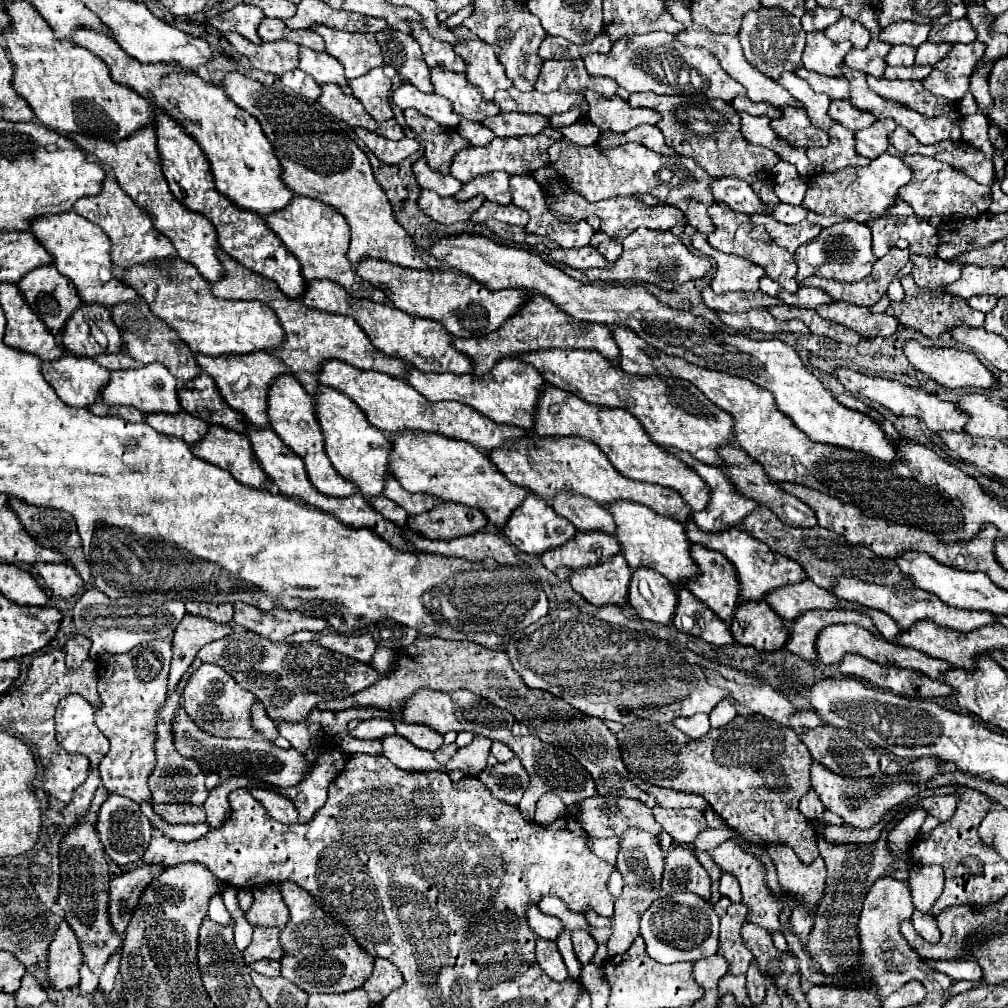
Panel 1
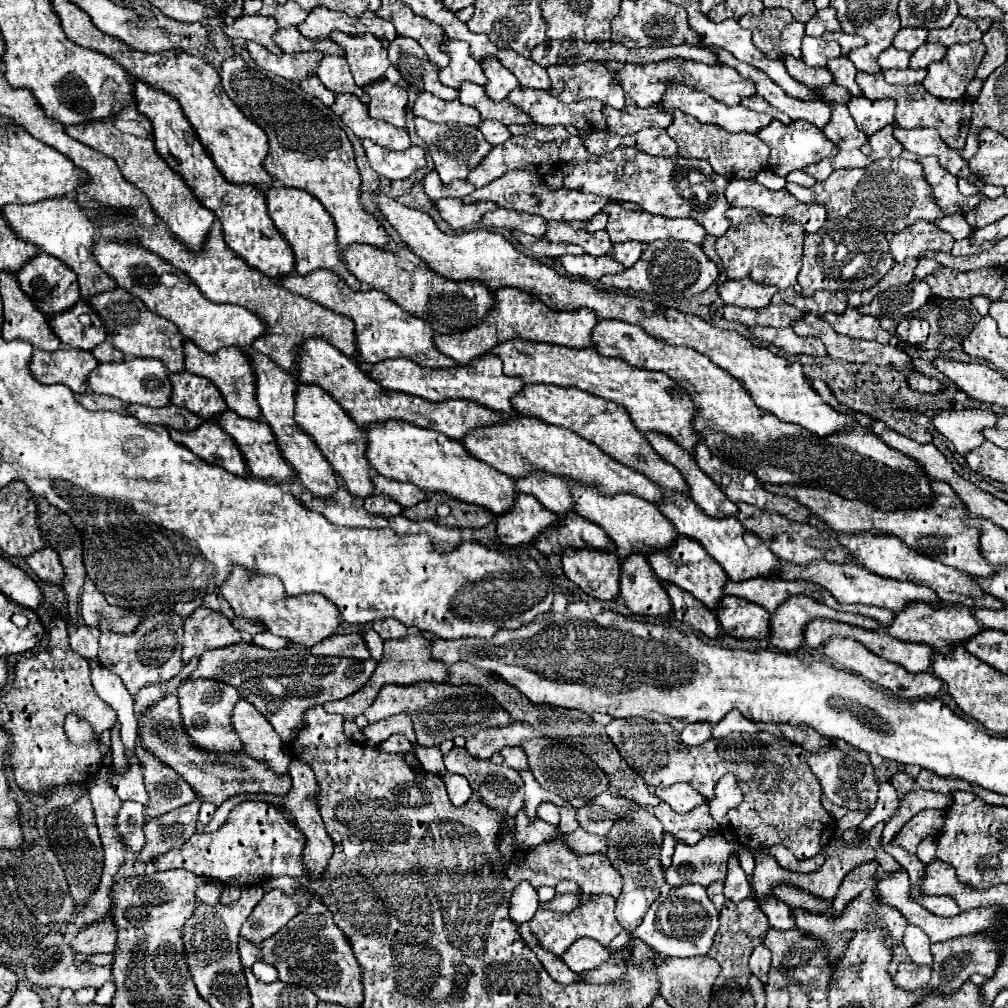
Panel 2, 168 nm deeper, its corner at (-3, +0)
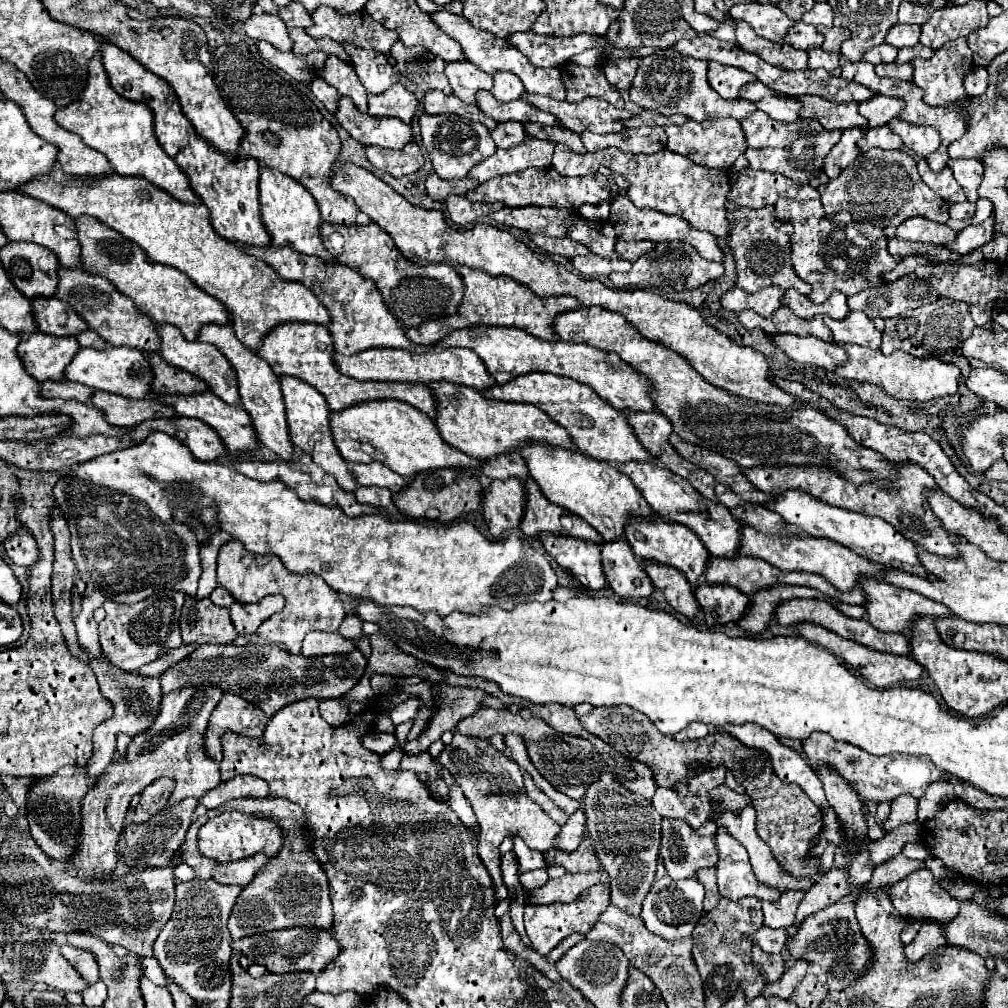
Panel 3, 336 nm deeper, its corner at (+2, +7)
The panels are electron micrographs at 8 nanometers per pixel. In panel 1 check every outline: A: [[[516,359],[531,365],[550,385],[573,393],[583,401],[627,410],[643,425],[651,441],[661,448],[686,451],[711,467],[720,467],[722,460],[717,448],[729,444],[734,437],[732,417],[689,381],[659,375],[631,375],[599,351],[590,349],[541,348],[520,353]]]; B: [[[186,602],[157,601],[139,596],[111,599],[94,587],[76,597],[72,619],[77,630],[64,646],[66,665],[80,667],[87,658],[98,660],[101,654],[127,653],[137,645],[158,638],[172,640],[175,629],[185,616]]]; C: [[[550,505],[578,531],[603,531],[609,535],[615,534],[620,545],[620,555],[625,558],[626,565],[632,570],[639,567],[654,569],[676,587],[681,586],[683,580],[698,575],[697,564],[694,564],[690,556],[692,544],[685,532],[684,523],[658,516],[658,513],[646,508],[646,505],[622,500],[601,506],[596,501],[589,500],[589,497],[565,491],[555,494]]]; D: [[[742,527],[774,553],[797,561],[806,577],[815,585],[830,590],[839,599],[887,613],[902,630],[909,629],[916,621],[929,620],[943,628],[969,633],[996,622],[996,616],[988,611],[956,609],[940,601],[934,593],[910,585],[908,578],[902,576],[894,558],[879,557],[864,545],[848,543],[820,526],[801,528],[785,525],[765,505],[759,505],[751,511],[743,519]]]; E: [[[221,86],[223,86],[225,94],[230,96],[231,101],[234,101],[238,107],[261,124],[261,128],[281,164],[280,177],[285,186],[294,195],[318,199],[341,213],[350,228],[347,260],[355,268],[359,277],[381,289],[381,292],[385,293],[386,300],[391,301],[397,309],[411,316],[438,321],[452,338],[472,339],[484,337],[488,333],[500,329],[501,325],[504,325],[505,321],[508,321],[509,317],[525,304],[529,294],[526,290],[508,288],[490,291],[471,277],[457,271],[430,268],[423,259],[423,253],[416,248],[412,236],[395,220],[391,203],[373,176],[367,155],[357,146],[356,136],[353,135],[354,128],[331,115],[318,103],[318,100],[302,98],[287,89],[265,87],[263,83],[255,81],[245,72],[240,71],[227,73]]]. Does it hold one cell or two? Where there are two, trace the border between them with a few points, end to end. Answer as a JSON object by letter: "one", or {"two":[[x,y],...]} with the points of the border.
{"A":"one","B":{"two":[[77,634],[83,633],[91,641],[89,648],[90,657]]},"C":{"two":[[604,506],[613,519],[615,533]]},"D":{"two":[[909,585],[878,584],[852,576],[840,575],[833,582],[830,590]]},"E":{"two":[[355,267],[365,257],[371,257],[387,260],[409,268],[429,268]]}}

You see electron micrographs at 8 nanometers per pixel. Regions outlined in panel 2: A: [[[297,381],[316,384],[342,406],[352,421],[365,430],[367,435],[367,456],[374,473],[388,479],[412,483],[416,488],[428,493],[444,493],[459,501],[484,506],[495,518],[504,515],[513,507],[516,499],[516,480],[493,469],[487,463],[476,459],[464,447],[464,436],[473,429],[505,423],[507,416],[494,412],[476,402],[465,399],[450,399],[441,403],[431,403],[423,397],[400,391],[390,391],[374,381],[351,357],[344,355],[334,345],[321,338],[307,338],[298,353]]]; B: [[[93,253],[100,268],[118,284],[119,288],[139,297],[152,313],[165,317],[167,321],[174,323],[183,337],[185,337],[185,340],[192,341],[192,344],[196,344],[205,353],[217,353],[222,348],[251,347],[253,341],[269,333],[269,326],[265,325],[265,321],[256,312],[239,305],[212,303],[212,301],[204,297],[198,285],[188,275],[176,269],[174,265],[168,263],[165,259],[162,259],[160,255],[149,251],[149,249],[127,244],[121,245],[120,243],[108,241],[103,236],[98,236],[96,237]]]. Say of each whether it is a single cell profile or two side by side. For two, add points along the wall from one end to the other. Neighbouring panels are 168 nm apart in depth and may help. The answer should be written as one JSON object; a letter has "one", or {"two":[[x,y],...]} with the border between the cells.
{"A":{"two":[[365,430],[374,422],[403,420],[442,432],[462,442]]},"B":"one"}

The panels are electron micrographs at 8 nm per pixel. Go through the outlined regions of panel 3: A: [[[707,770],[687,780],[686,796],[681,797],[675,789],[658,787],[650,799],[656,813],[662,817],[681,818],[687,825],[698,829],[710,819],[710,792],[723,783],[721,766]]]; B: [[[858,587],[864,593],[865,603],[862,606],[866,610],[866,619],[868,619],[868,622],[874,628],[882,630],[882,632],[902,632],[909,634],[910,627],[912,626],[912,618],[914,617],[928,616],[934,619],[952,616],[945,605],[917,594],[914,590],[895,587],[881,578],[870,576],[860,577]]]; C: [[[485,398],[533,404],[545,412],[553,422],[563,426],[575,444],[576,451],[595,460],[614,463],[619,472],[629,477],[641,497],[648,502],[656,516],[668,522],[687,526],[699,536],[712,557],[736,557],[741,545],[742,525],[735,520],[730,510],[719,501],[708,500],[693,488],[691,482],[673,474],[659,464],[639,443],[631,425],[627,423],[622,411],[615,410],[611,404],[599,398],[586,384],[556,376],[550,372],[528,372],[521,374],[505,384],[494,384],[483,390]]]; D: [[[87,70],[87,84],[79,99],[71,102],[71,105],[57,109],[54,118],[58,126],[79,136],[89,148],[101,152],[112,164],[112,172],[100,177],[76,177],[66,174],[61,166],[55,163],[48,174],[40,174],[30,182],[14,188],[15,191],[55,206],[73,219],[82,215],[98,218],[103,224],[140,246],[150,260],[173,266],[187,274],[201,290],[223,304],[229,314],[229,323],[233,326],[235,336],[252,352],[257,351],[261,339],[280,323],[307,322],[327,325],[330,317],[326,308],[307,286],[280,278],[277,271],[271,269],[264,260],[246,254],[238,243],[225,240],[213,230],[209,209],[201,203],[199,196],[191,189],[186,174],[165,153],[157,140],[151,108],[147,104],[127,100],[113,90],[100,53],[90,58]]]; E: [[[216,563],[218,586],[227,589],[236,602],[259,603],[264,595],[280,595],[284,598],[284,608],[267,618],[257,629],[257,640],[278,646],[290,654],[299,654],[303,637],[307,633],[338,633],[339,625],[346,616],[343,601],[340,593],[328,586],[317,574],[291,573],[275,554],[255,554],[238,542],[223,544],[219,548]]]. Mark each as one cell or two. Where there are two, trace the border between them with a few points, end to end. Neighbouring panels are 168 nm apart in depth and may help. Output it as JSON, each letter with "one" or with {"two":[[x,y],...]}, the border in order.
{"A":"one","B":"one","C":{"two":[[658,464],[652,461],[625,461],[617,466]]},"D":{"two":[[113,170],[123,176],[142,176],[179,201],[200,201]]},"E":"one"}

